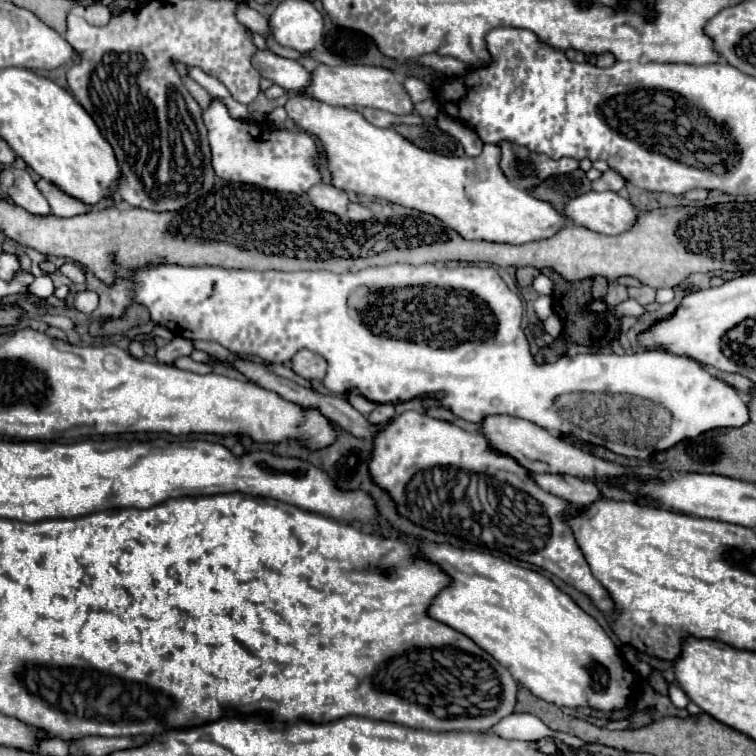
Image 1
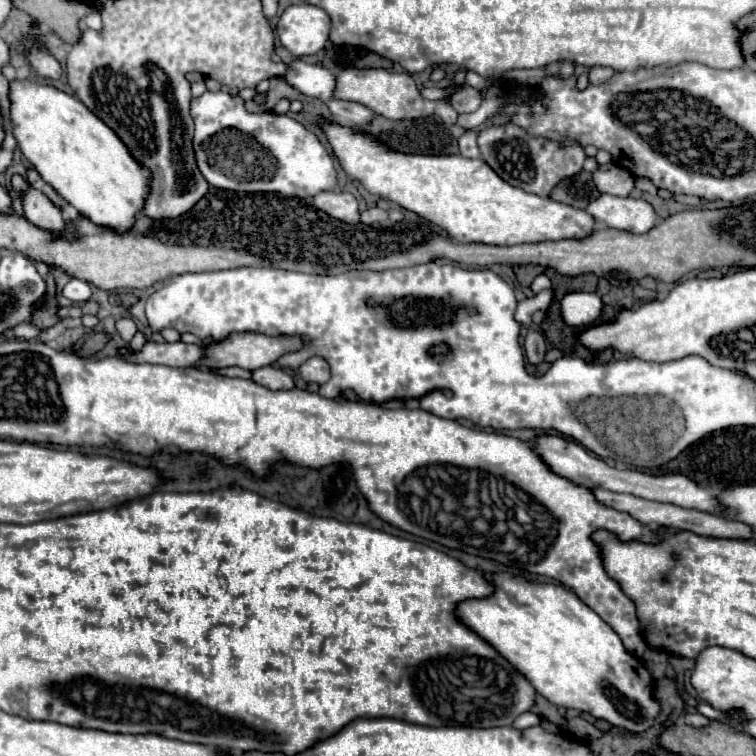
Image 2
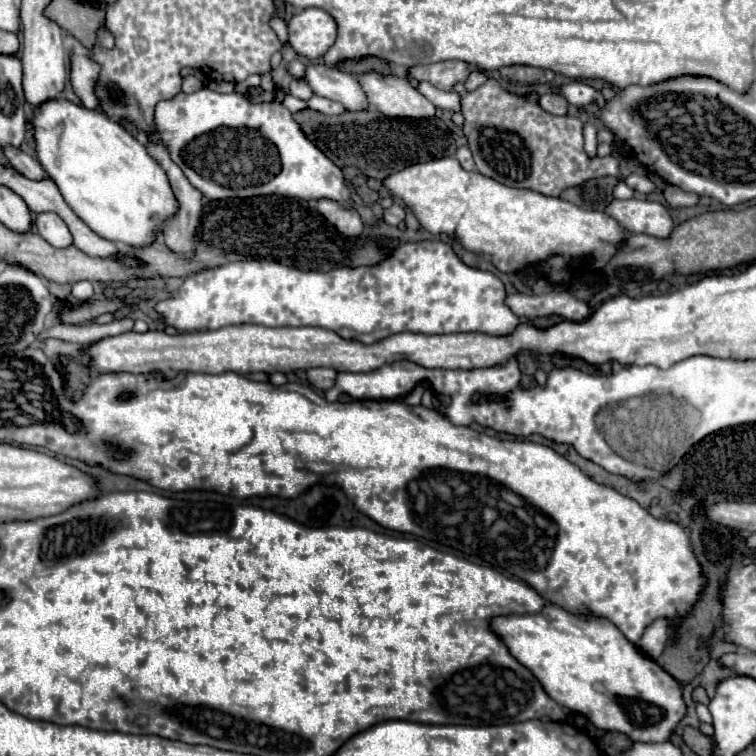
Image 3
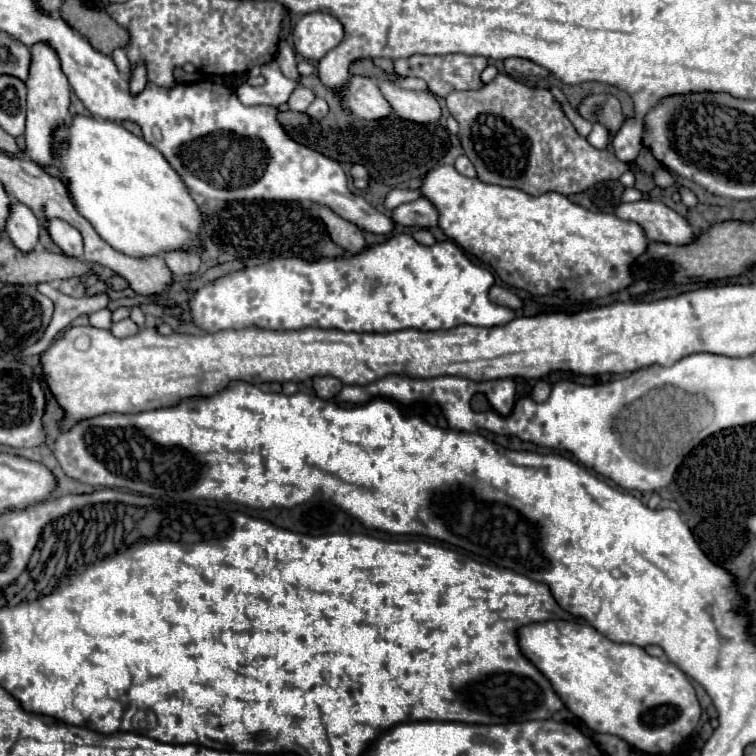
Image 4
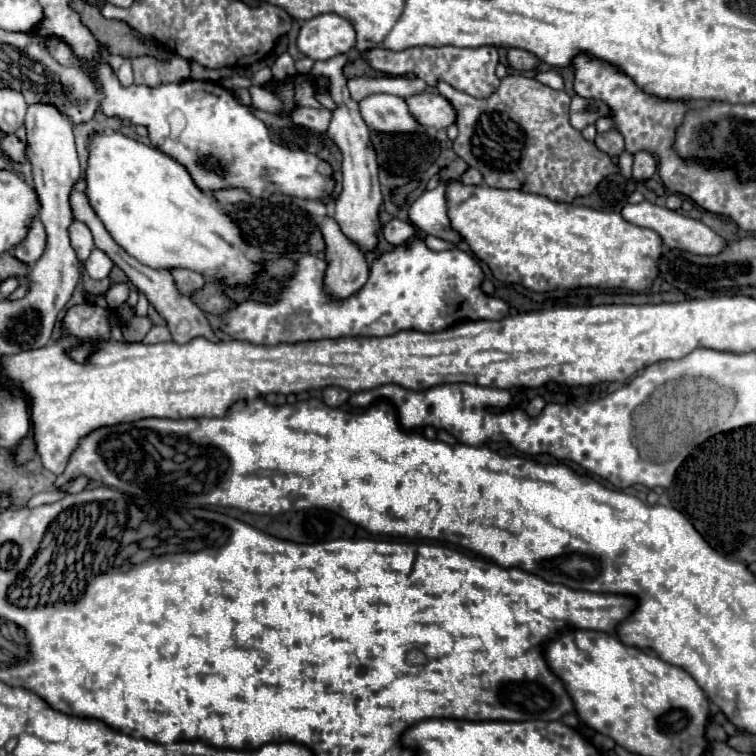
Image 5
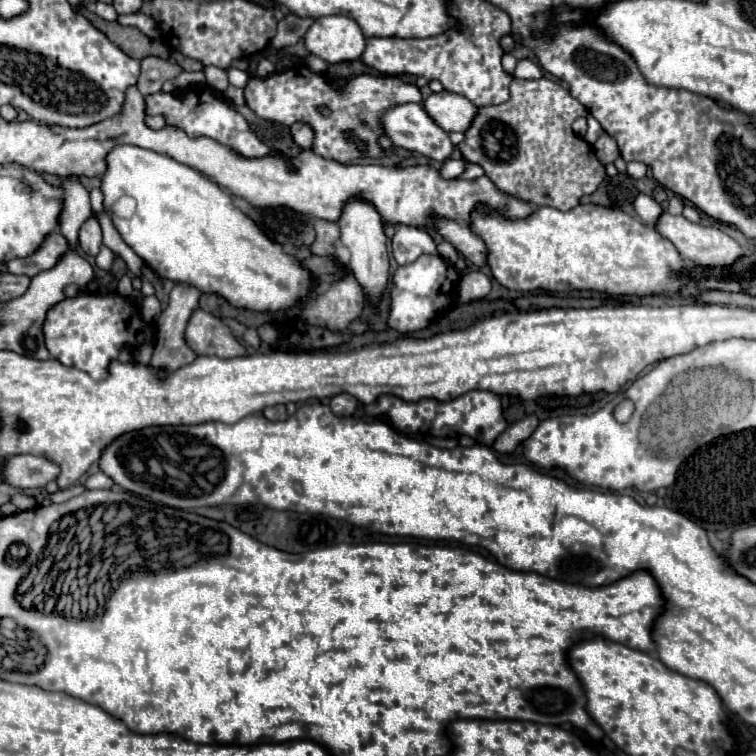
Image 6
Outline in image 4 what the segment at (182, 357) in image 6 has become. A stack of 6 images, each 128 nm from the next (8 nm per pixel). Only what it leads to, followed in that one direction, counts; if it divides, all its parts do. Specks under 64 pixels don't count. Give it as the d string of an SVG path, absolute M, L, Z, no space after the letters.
M166 252L166 266L174 276L192 276L198 274L202 262L196 252Z

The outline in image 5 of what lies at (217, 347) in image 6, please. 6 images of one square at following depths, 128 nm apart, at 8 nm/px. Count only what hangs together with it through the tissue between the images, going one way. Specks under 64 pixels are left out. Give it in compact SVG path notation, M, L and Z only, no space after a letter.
M80 180L80 182L74 186L72 198L70 198L72 210L74 210L74 218L80 220L80 222L84 222L84 224L88 224L88 228L90 228L92 234L94 234L94 244L96 244L96 248L104 250L104 252L112 258L112 262L114 262L116 266L120 266L120 268L126 272L126 276L130 278L130 282L132 282L140 292L144 292L144 294L148 296L150 304L154 304L154 308L156 308L156 310L164 316L164 320L168 322L168 330L170 330L170 334L172 334L172 340L174 340L176 344L188 344L188 342L194 340L194 338L220 340L220 338L214 334L214 330L212 330L212 326L210 326L206 314L204 314L188 296L182 296L182 294L176 290L174 280L172 280L172 274L170 274L168 270L154 270L154 268L150 268L150 266L144 266L144 264L138 262L136 258L128 256L128 252L124 252L124 248L120 248L120 246L112 240L112 236L110 236L108 230L104 228L102 220L96 216L94 208L90 206L86 192L82 192L82 186L86 186L84 180Z

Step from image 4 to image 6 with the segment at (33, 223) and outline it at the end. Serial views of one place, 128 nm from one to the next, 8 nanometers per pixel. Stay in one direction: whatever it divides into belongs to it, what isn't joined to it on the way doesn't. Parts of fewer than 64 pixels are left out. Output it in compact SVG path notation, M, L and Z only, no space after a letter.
M54 230L52 234L46 236L42 246L32 256L6 262L4 272L26 274L32 278L32 276L36 276L48 268L54 268L56 260L60 260L60 256L64 256L64 252L68 252L68 248L70 248L68 240L64 240L64 236L60 236L60 230Z

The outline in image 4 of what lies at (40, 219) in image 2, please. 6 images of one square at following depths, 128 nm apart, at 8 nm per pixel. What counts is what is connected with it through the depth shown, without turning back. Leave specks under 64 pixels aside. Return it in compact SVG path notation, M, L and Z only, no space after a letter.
M52 218L50 220L50 238L52 242L68 256L82 258L84 256L84 240L76 228L72 228L68 222Z

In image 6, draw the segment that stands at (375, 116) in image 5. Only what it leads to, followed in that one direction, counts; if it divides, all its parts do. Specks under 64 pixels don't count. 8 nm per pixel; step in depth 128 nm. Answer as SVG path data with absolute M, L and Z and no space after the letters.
M400 104L400 106L394 106L390 110L384 112L382 116L382 124L384 124L384 132L386 136L394 142L394 146L398 148L406 148L406 150L412 150L412 152L418 152L430 160L438 160L438 162L444 162L452 156L454 152L454 146L448 138L448 132L444 132L430 116L428 112L424 112L422 104Z

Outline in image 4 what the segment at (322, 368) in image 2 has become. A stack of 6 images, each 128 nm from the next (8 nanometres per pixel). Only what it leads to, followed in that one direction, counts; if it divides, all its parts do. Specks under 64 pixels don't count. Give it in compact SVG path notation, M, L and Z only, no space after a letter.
M314 378L314 392L316 396L320 396L322 400L332 400L340 394L342 390L342 382L338 378Z

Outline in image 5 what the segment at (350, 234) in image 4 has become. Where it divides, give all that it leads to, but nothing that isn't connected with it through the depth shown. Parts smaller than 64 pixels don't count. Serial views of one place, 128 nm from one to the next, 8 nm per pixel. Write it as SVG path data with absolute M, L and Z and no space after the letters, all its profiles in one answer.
M324 218L322 236L326 242L324 288L328 288L336 300L346 300L352 292L360 292L368 280L366 258L362 250L340 232L334 218Z

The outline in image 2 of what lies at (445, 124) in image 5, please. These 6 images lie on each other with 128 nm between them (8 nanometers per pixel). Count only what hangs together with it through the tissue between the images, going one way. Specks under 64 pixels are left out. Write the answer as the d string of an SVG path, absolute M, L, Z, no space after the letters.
M344 68L342 72L338 72L336 76L336 92L334 98L342 98L342 100L352 100L352 102L360 102L364 106L368 106L372 112L390 118L390 120L412 120L412 118L424 118L430 114L440 116L446 124L456 124L458 114L454 112L454 108L446 102L446 100L426 100L420 90L416 88L416 82L410 74L402 72L388 72L388 70L358 70L358 68Z

